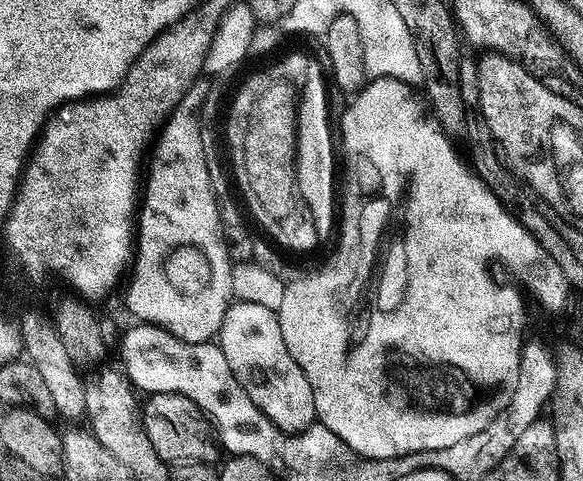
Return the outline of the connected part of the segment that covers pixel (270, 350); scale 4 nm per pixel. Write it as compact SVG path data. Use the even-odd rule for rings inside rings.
M240 301L227 305L222 326L216 335L216 342L221 346L224 360L228 360L228 368L232 368L232 376L236 376L240 388L248 392L252 404L256 404L256 408L260 408L260 412L264 412L264 416L268 416L268 420L276 424L276 428L280 428L285 434L300 434L315 425L314 389L312 384L308 384L308 376L304 376L300 364L292 360L292 352L288 352L284 336L280 336L280 324L275 310Z

